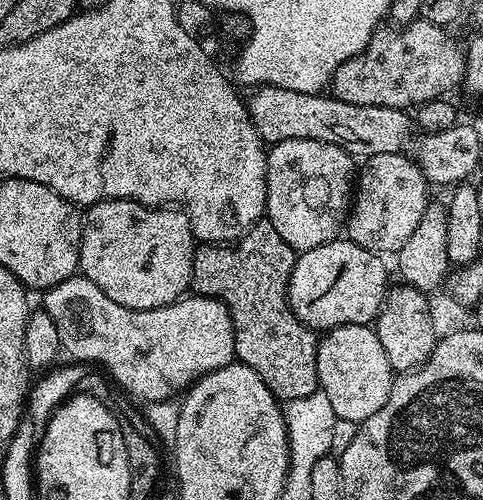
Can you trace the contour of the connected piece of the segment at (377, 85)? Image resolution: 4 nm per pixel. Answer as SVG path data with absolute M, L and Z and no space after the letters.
M419 16L415 22L401 28L386 29L375 30L370 43L359 54L344 60L344 64L336 68L332 83L333 97L348 104L406 110L433 98L449 95L449 90L462 86L466 52L446 35L449 33L443 27Z

